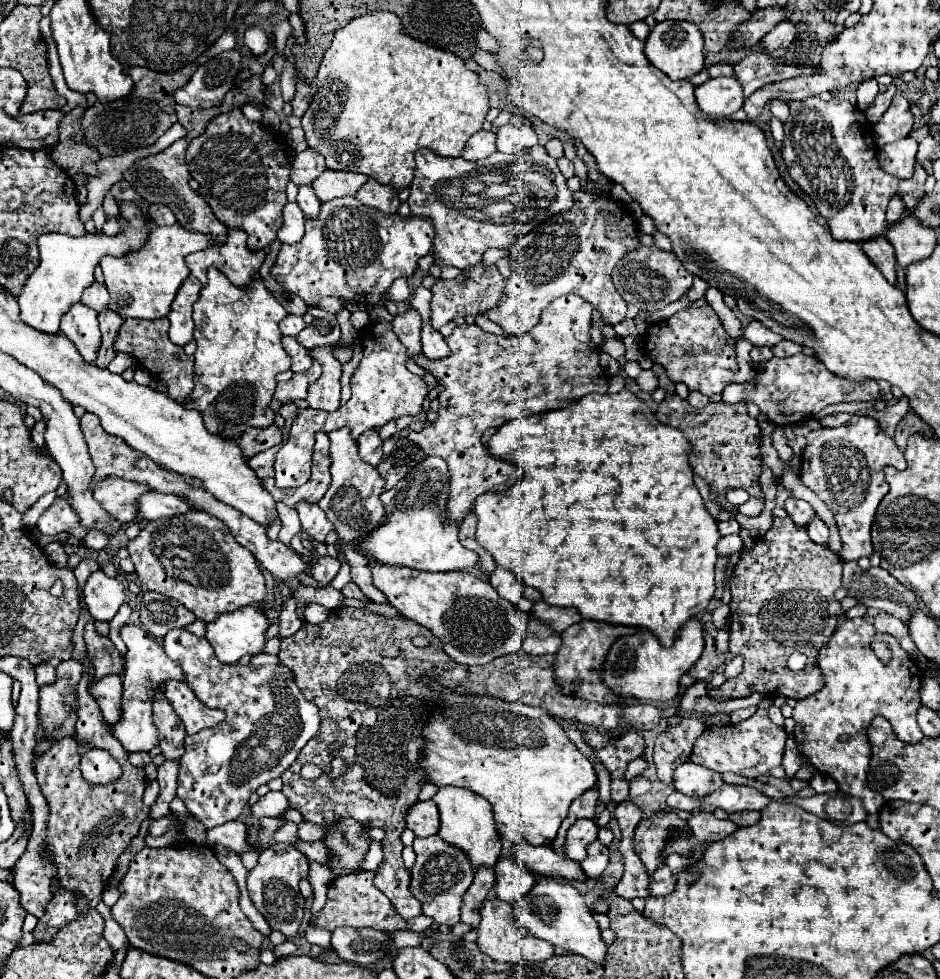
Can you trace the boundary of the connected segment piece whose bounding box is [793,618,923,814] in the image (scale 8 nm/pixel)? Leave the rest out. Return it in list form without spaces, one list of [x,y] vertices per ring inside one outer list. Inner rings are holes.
[[[847,618],[839,624],[831,640],[819,650],[819,668],[825,678],[823,690],[799,700],[793,708],[793,720],[805,734],[803,754],[819,774],[833,778],[845,794],[861,798],[869,814],[877,814],[885,800],[879,792],[867,788],[867,766],[871,760],[867,726],[875,716],[883,716],[889,720],[901,742],[919,742],[923,732],[917,726],[915,716],[917,708],[921,708],[919,688],[923,674],[917,662],[893,636],[877,632],[865,618]],[[873,640],[883,640],[891,646],[893,660],[889,666],[885,666],[871,650]]]

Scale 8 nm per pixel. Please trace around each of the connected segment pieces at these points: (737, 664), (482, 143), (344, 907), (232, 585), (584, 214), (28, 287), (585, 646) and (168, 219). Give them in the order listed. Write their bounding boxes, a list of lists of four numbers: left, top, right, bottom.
[[723,656,743,680],[463,130,497,160],[311,872,433,932],[127,510,267,622],[487,190,639,336],[17,202,149,334],[555,620,637,702],[149,204,175,226]]

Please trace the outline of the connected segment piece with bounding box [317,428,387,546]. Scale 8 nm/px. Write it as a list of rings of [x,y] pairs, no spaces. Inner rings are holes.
[[[349,428],[335,430],[329,434],[329,438],[331,438],[331,460],[333,460],[331,476],[333,476],[333,480],[329,484],[329,490],[317,504],[327,514],[329,522],[337,530],[341,542],[357,546],[367,536],[367,532],[377,530],[377,526],[381,526],[387,520],[385,508],[379,500],[379,496],[383,492],[383,480],[381,480],[381,474],[373,466],[365,464],[359,458],[357,442],[351,438]]]

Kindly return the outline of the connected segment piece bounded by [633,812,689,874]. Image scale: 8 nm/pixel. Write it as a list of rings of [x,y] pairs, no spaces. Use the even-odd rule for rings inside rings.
[[[675,812],[653,814],[651,818],[643,820],[635,828],[635,836],[633,836],[635,850],[637,850],[637,856],[641,858],[641,862],[645,864],[649,874],[653,874],[661,866],[661,862],[663,862],[661,852],[665,850],[667,840],[673,834],[673,830],[689,832],[685,822],[681,818],[677,818]]]

